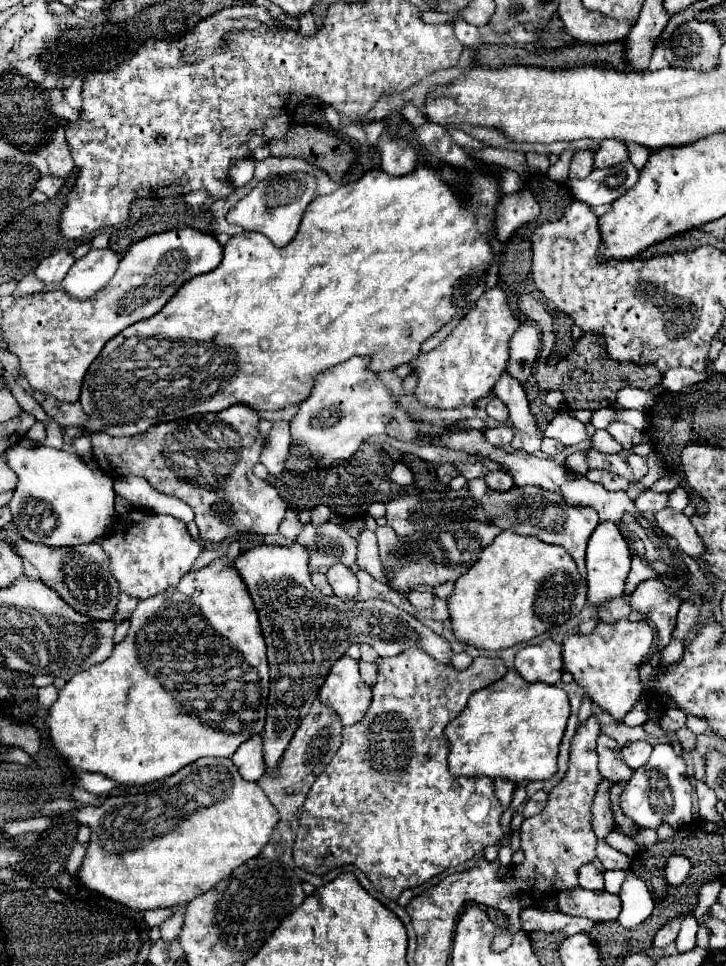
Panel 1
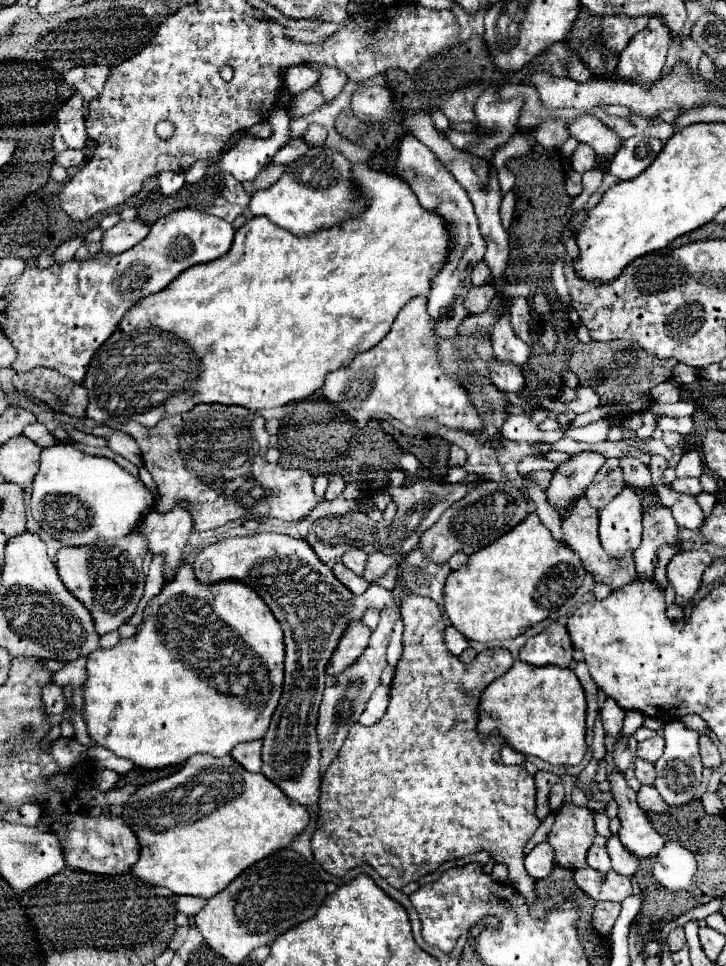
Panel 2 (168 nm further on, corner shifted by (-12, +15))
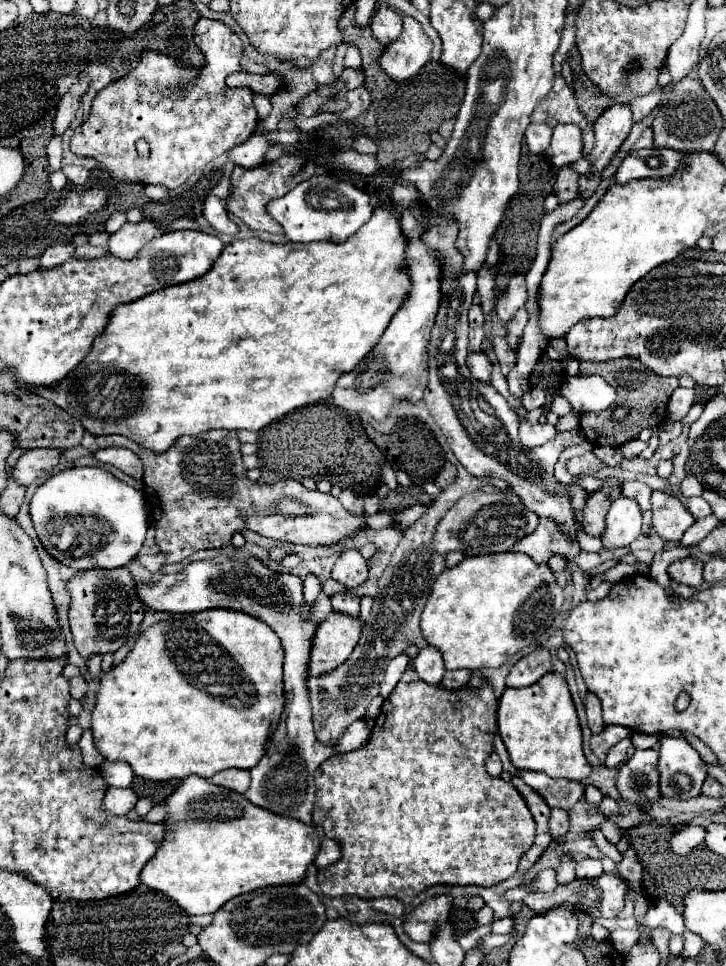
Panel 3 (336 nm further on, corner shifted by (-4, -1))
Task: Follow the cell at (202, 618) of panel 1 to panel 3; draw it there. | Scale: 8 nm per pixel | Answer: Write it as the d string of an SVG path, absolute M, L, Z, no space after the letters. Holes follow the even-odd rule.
M214 608L214 612L184 612L182 616L170 616L166 620L160 620L146 628L134 642L128 656L112 666L110 670L102 672L100 676L100 688L96 694L96 702L92 708L92 734L94 734L94 746L104 756L104 760L122 760L128 762L136 776L144 780L172 780L172 778L186 778L190 774L198 774L202 778L212 778L216 772L224 768L242 768L250 770L258 764L258 760L266 752L266 742L270 738L270 730L274 724L278 724L280 714L284 710L284 686L282 686L282 644L278 636L274 636L274 630L270 626L262 624L260 620L254 620L252 616L246 616L244 612L226 612L226 608Z

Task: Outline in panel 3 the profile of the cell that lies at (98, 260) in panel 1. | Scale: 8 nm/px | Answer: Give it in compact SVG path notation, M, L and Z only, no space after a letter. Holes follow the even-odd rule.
M142 220L138 224L124 224L118 232L114 232L108 240L108 252L116 258L132 258L140 252L144 244L148 244L158 234L158 226L150 220Z

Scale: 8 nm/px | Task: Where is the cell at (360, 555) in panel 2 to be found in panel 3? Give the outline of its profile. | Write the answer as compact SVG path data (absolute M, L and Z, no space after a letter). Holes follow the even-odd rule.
M358 550L342 552L332 568L332 578L346 584L348 588L358 588L368 580L368 562Z

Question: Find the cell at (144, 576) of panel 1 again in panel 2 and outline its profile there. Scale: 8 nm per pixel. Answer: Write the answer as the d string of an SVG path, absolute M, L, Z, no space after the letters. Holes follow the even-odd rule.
M174 508L166 514L150 512L140 526L140 534L150 542L150 552L164 554L164 572L170 576L170 572L182 564L180 556L188 536L192 534L192 516L184 508Z

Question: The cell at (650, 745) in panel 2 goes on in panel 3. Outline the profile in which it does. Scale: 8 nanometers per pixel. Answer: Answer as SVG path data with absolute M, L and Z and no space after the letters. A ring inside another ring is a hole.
M652 748L636 750L630 760L622 764L616 786L620 796L634 804L654 800L658 796L658 752Z

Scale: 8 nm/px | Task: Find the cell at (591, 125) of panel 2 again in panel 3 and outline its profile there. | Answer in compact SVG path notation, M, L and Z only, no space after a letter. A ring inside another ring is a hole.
M558 124L552 134L546 156L554 166L568 166L584 158L582 154L582 132L576 124Z

